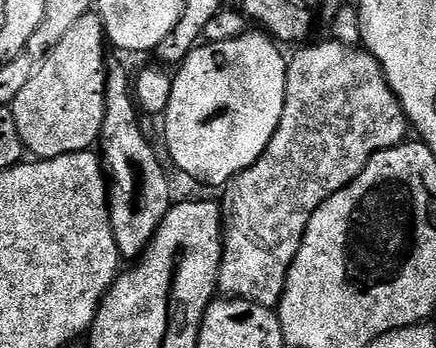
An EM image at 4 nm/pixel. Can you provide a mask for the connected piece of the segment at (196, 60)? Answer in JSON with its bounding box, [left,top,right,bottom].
[163,30,287,186]

